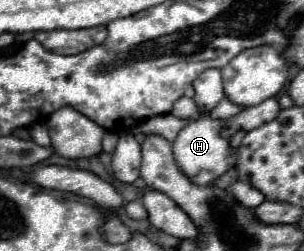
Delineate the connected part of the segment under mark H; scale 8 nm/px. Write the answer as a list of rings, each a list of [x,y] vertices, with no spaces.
[[[203,115],[189,123],[173,141],[173,153],[175,153],[175,163],[179,165],[179,171],[189,177],[191,183],[195,185],[209,185],[213,183],[219,175],[223,175],[227,169],[235,165],[237,151],[229,147],[229,141],[219,135],[223,121],[213,121],[211,117]]]

